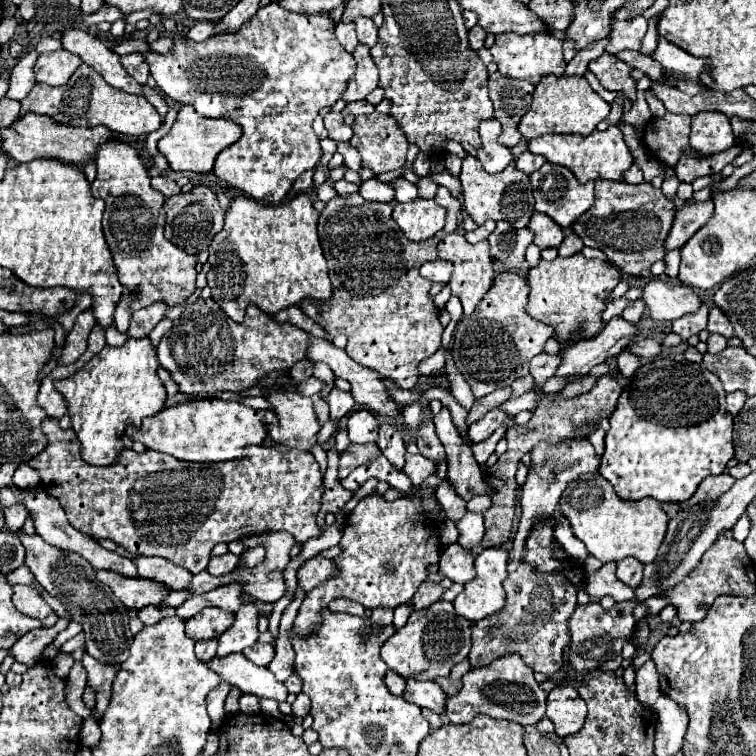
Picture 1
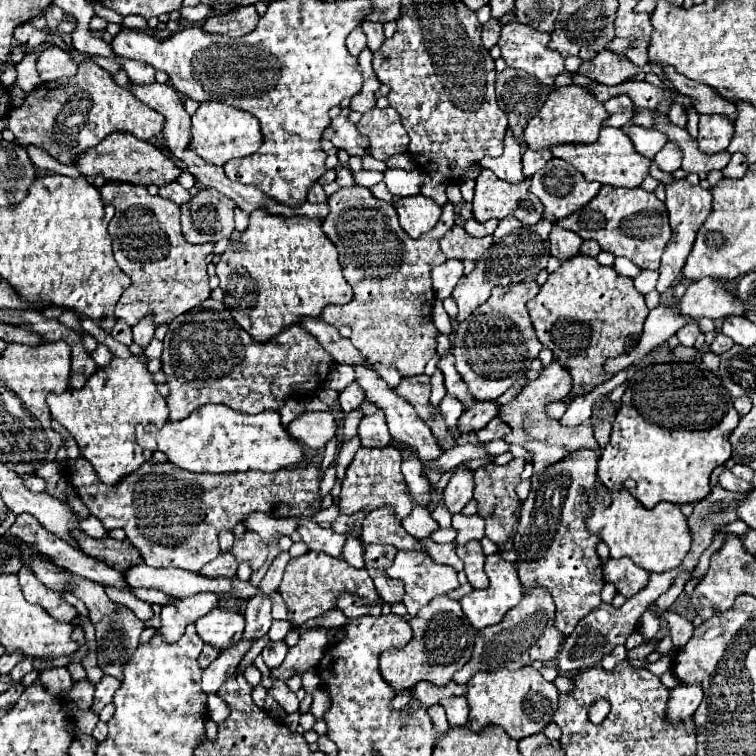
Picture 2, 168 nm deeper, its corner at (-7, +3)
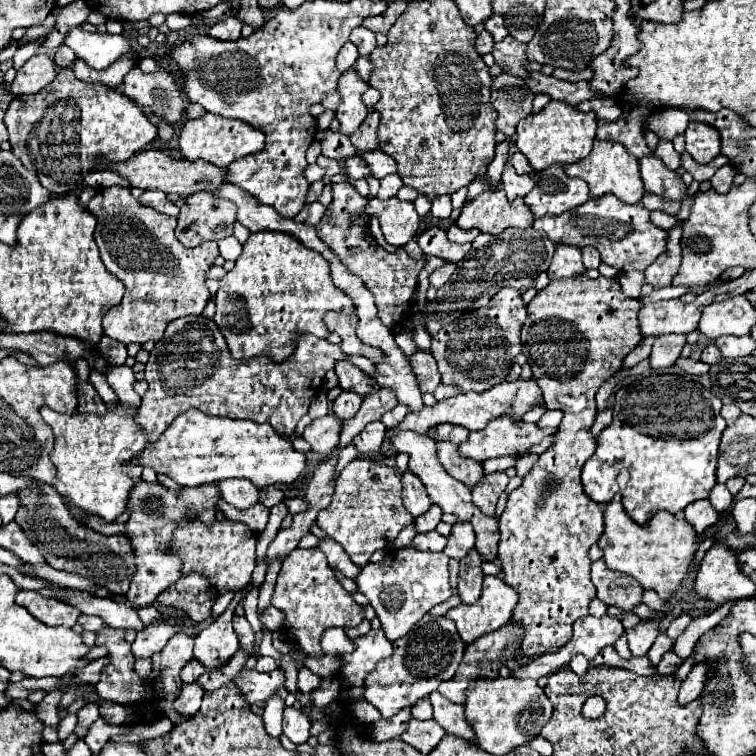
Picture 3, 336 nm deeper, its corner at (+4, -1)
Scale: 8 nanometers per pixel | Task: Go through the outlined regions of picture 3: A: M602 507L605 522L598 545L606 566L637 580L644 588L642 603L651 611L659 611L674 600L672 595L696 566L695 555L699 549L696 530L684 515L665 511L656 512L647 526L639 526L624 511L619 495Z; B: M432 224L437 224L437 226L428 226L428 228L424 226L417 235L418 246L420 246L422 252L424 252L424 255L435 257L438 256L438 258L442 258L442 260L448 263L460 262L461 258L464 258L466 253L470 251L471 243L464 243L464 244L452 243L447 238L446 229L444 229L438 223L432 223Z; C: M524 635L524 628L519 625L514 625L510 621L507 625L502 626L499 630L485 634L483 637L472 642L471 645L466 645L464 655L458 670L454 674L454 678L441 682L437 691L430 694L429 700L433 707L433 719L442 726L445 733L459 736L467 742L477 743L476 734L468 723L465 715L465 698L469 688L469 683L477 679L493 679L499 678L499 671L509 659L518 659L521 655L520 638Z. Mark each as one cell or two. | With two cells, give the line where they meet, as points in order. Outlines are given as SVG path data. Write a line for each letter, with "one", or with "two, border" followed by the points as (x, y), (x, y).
A: two, border (644, 591), (646, 589), (653, 589), (669, 602)
B: one
C: two, border (436, 691), (450, 701), (462, 705)

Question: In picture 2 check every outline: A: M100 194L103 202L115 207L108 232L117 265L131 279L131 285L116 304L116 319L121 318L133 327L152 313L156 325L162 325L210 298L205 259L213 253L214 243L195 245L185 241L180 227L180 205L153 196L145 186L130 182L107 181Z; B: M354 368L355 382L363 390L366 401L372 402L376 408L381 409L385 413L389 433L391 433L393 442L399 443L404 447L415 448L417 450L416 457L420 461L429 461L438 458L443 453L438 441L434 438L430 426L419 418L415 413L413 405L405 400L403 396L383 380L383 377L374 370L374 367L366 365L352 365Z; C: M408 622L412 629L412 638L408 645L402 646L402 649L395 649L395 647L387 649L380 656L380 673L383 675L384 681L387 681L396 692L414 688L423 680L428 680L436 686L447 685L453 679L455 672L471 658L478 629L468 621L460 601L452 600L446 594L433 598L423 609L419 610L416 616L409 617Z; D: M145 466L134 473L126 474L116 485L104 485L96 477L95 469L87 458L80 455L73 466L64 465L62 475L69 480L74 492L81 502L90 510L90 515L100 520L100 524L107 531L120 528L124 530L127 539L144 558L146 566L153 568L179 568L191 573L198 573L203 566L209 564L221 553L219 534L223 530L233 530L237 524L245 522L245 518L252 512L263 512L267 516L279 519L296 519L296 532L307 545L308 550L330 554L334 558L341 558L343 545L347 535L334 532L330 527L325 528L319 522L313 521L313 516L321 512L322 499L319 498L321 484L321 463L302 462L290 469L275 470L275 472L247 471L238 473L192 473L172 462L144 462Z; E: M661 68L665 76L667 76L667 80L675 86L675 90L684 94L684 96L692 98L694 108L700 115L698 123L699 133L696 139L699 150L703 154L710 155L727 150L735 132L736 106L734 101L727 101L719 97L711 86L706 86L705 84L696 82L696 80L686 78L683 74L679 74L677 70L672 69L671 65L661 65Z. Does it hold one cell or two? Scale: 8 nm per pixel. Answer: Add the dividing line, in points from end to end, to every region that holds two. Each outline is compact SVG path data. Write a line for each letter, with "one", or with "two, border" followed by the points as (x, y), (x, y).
A: one
B: one
C: one
D: one
E: two, border (700, 115), (703, 113), (722, 113), (733, 121)

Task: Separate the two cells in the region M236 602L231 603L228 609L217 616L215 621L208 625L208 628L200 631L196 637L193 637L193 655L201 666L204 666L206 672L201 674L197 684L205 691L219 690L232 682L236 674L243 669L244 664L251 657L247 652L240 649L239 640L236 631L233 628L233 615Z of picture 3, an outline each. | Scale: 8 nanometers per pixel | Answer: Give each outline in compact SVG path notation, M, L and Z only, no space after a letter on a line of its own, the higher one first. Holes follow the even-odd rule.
M236 602L217 616L208 628L193 637L193 655L205 670L216 671L228 663L240 649L236 631L233 628L233 615Z
M238 649L236 654L229 659L228 663L225 663L220 669L216 671L206 670L204 674L201 674L200 679L197 680L197 684L205 691L219 690L222 686L226 686L226 684L232 682L250 657L247 652Z

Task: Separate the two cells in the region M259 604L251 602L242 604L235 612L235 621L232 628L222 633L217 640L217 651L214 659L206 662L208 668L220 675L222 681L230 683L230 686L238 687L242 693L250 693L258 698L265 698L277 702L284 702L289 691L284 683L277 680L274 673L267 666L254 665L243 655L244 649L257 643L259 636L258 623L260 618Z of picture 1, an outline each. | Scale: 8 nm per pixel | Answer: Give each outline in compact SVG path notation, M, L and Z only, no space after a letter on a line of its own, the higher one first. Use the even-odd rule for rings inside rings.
M251 602L242 604L240 609L237 609L232 628L228 628L227 632L218 637L215 657L222 658L232 653L243 653L244 649L257 643L261 616L259 606L257 602Z
M232 653L222 658L214 656L205 664L220 675L222 681L238 687L242 693L277 702L284 702L288 697L287 687L267 666L254 665L243 653Z

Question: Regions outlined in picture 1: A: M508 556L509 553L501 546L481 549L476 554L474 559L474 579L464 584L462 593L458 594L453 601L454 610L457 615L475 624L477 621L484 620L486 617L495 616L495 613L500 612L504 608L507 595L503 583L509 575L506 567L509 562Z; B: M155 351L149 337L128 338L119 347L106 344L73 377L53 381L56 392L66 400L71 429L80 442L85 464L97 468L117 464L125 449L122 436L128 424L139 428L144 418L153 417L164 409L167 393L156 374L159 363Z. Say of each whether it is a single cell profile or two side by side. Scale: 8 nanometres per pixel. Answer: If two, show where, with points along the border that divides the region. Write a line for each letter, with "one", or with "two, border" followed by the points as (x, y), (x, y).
A: one
B: one

